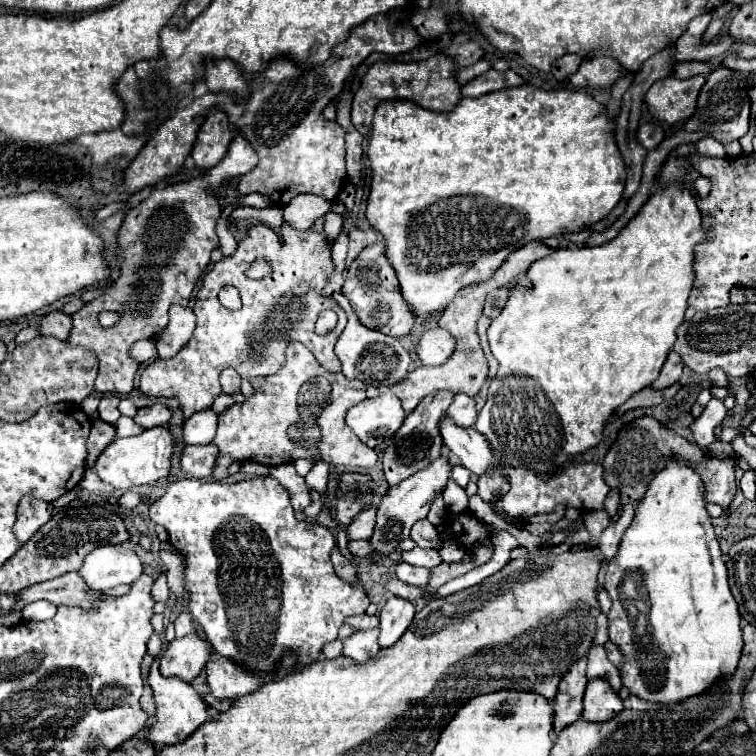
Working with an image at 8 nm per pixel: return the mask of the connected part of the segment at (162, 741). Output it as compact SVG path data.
M155 659L149 667L149 677L147 677L147 683L153 691L153 697L155 697L155 707L157 707L157 713L155 713L155 723L149 725L147 733L145 733L145 739L149 743L157 743L157 745L173 745L173 743L181 743L185 741L201 723L209 721L209 711L207 711L207 705L205 701L201 699L201 695L193 689L193 685L181 681L181 679L169 679L169 677L163 677L159 673L159 660Z

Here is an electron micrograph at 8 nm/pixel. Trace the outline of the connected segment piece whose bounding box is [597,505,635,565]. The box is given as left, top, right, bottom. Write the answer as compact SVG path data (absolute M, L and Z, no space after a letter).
M625 505L625 507L623 507L623 515L621 515L617 521L613 521L613 523L603 531L603 535L597 539L597 547L599 547L601 555L603 555L603 563L605 563L605 565L615 557L615 553L617 553L617 549L619 549L619 541L621 541L625 529L631 525L633 517L635 517L635 507L633 507L633 505Z

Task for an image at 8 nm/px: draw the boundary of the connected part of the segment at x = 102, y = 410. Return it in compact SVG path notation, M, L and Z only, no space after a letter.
M103 395L99 403L99 417L113 425L121 417L117 405L119 405L119 395Z

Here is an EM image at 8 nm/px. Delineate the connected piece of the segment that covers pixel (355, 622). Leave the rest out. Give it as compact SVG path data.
M357 615L357 617L349 617L345 621L357 629L373 629L379 625L377 615Z

